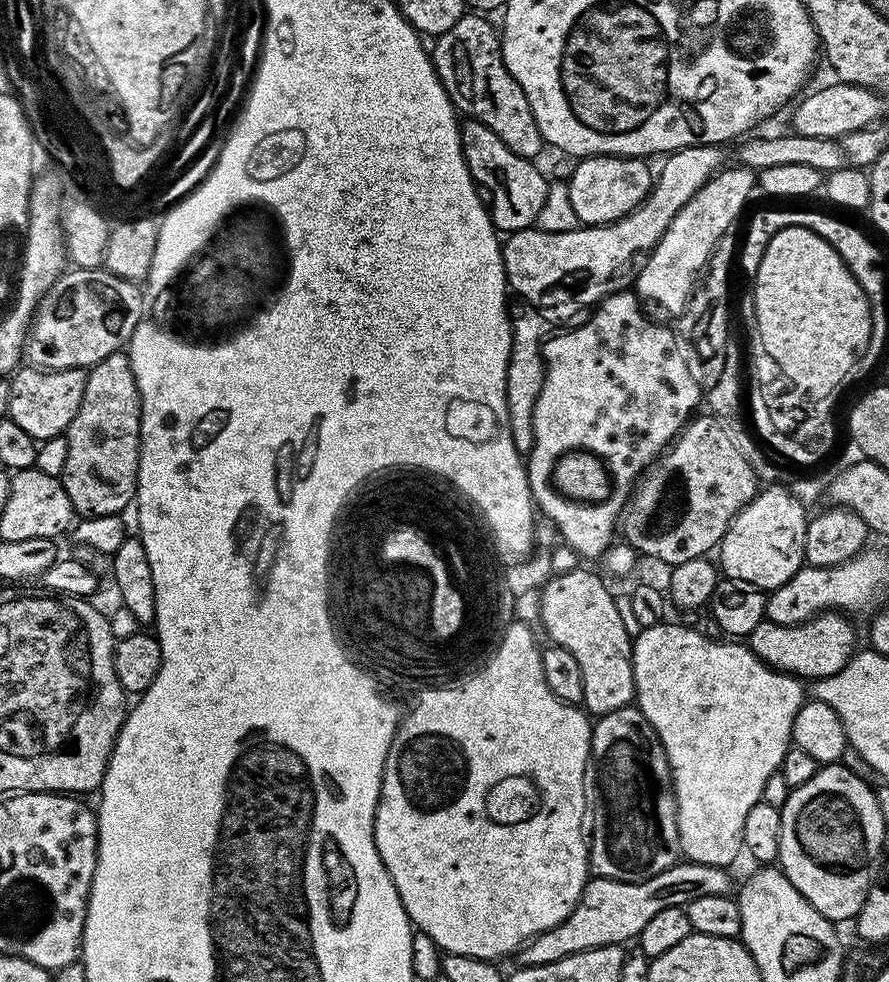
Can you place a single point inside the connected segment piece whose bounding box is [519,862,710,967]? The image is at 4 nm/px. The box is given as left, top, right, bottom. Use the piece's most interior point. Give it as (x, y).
(609, 912)

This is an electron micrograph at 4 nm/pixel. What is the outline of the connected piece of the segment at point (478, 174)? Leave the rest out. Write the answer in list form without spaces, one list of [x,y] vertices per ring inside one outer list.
[[[468,118],[463,121],[460,130],[460,145],[464,151],[464,161],[477,185],[492,191],[490,215],[497,233],[511,234],[524,228],[531,228],[537,223],[540,211],[548,200],[548,180],[535,168],[527,156],[514,154],[481,120]]]

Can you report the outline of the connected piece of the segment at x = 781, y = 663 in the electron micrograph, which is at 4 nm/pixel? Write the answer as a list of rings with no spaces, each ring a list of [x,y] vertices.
[[[828,610],[797,627],[782,627],[763,620],[749,634],[749,648],[764,664],[798,678],[815,680],[843,672],[854,655],[854,630],[843,613]]]

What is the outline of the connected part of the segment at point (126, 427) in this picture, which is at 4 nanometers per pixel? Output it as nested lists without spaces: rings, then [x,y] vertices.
[[[127,351],[102,358],[87,369],[88,381],[82,406],[70,422],[66,466],[60,476],[73,513],[86,516],[115,516],[136,498],[140,461],[140,395]]]

